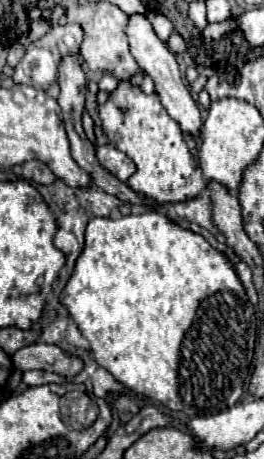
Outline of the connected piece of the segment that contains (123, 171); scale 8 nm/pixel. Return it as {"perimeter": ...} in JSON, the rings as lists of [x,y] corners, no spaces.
{"perimeter":[[[111,145],[97,147],[97,161],[103,169],[113,173],[119,181],[127,181],[135,173],[133,161],[125,153],[121,153],[119,149],[115,149]]]}

